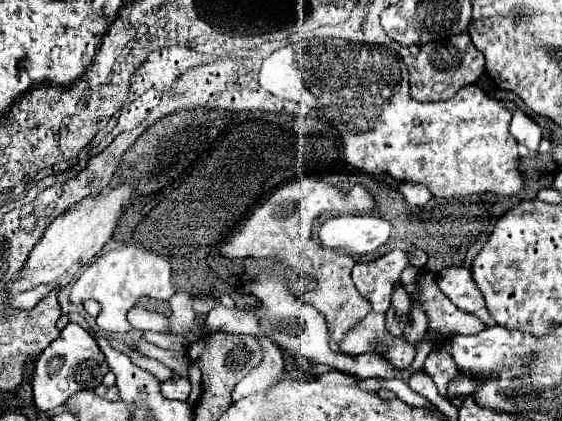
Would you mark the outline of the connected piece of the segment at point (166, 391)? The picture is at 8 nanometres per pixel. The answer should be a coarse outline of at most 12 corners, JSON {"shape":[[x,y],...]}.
{"shape":[[174,375],[162,383],[166,399],[186,401],[190,381]]}

